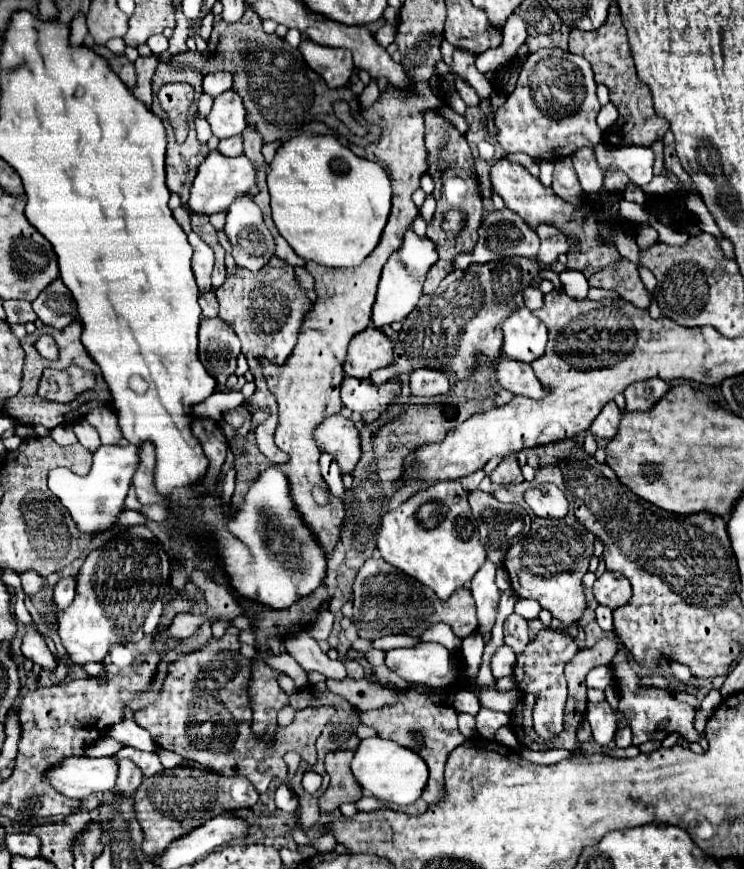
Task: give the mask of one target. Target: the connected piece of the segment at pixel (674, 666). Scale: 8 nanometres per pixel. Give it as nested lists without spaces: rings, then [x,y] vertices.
[[[668,661],[670,663],[670,669],[672,669],[672,675],[678,679],[678,681],[682,681],[682,683],[688,683],[690,679],[692,679],[692,673],[690,673],[690,669],[686,667],[686,665],[682,665],[682,663],[678,663],[678,661]]]

